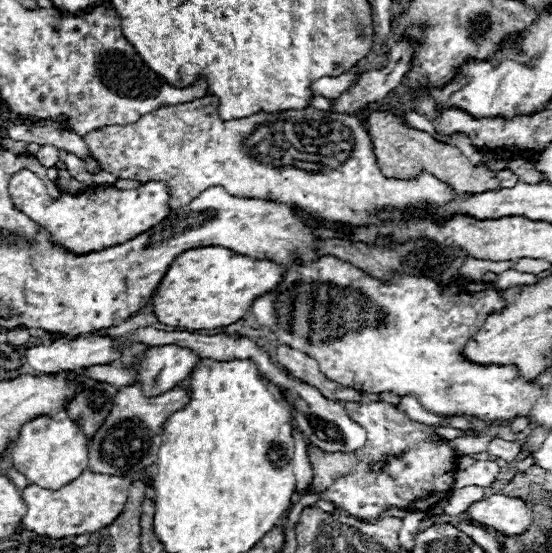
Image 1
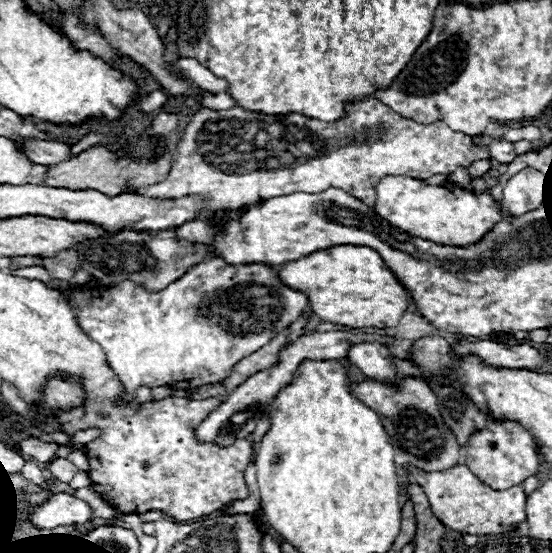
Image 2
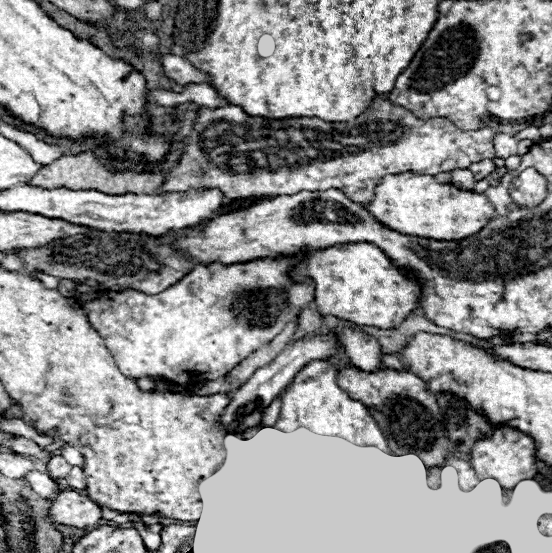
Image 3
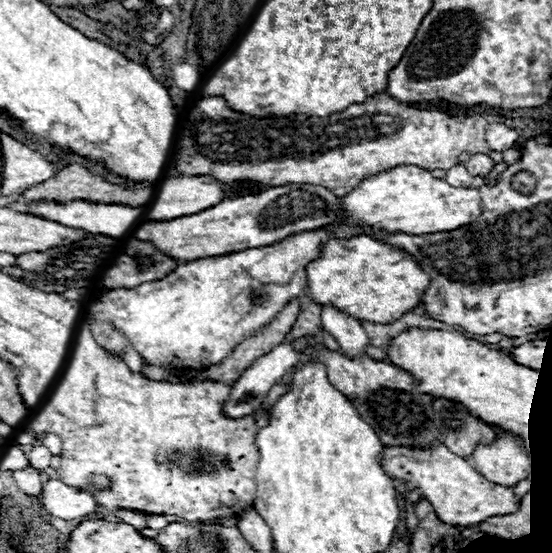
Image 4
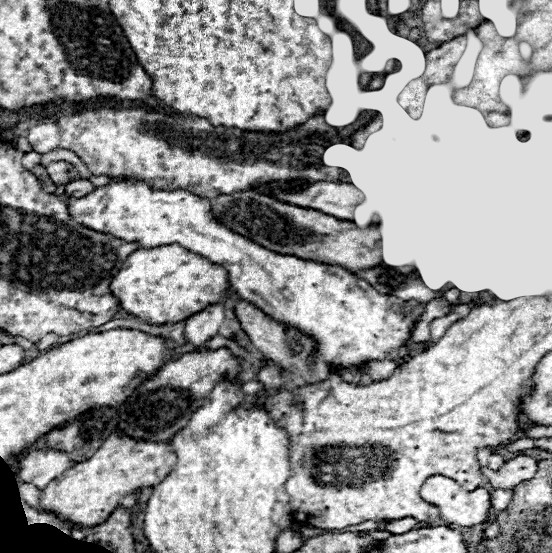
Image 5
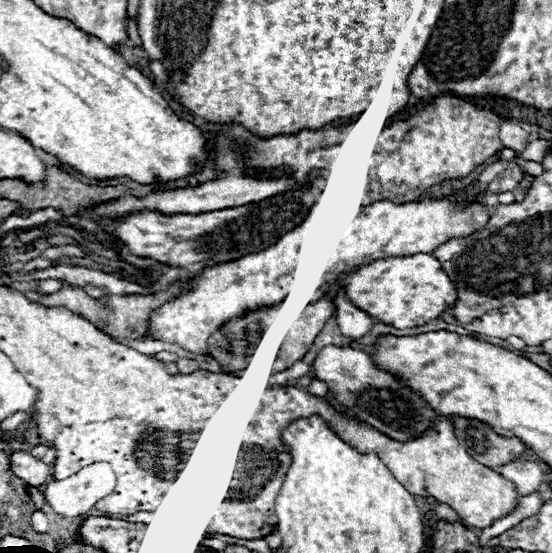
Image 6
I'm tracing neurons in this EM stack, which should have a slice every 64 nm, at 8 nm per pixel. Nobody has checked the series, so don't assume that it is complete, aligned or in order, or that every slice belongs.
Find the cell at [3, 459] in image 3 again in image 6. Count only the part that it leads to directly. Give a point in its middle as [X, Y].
[33, 472]

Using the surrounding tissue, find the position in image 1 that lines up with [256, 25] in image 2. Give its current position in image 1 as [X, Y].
[295, 25]

